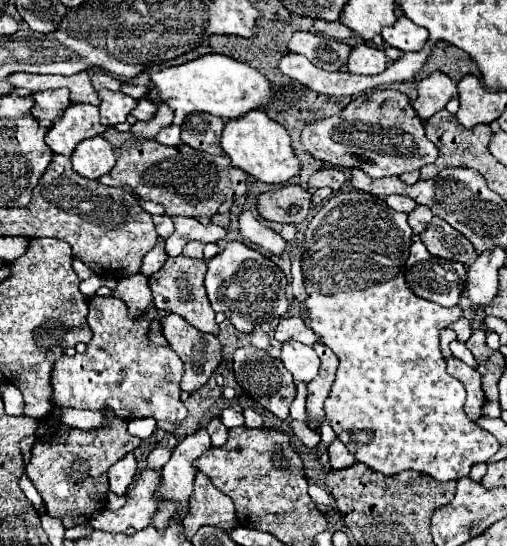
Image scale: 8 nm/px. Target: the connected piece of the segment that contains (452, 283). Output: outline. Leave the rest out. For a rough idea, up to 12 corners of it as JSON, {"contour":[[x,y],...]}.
{"contour":[[410,246],[406,282],[424,300],[456,306],[464,264]]}

